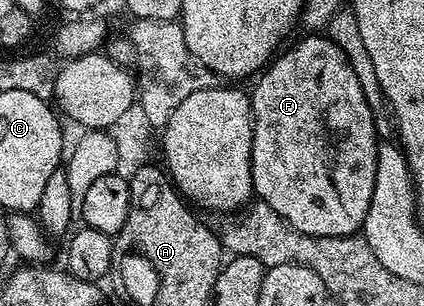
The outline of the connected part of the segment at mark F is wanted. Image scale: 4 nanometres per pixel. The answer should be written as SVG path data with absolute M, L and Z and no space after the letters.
M305 35L302 41L297 41L285 54L274 56L270 60L267 68L256 78L257 86L251 89L251 104L253 106L253 146L251 147L251 175L253 176L253 192L260 200L266 201L267 204L275 210L277 214L283 218L291 227L295 227L295 231L303 231L303 235L315 235L316 237L351 237L354 236L362 228L364 220L367 217L367 211L371 204L371 195L375 186L376 171L376 153L379 138L377 136L376 125L373 122L371 107L367 105L367 99L364 98L363 90L359 85L359 80L355 77L355 72L351 69L351 63L348 62L347 55L334 43L328 35Z

